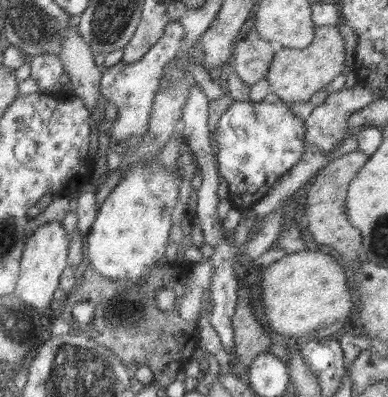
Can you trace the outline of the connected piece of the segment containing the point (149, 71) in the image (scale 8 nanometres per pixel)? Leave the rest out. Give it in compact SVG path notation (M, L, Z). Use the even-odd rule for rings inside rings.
M170 21L165 27L164 35L141 60L133 64L125 64L121 61L107 67L107 71L103 74L103 95L107 101L113 101L119 111L116 121L116 139L125 140L131 135L142 135L148 132L153 101L159 90L158 86L165 67L185 48L184 30L178 21Z

